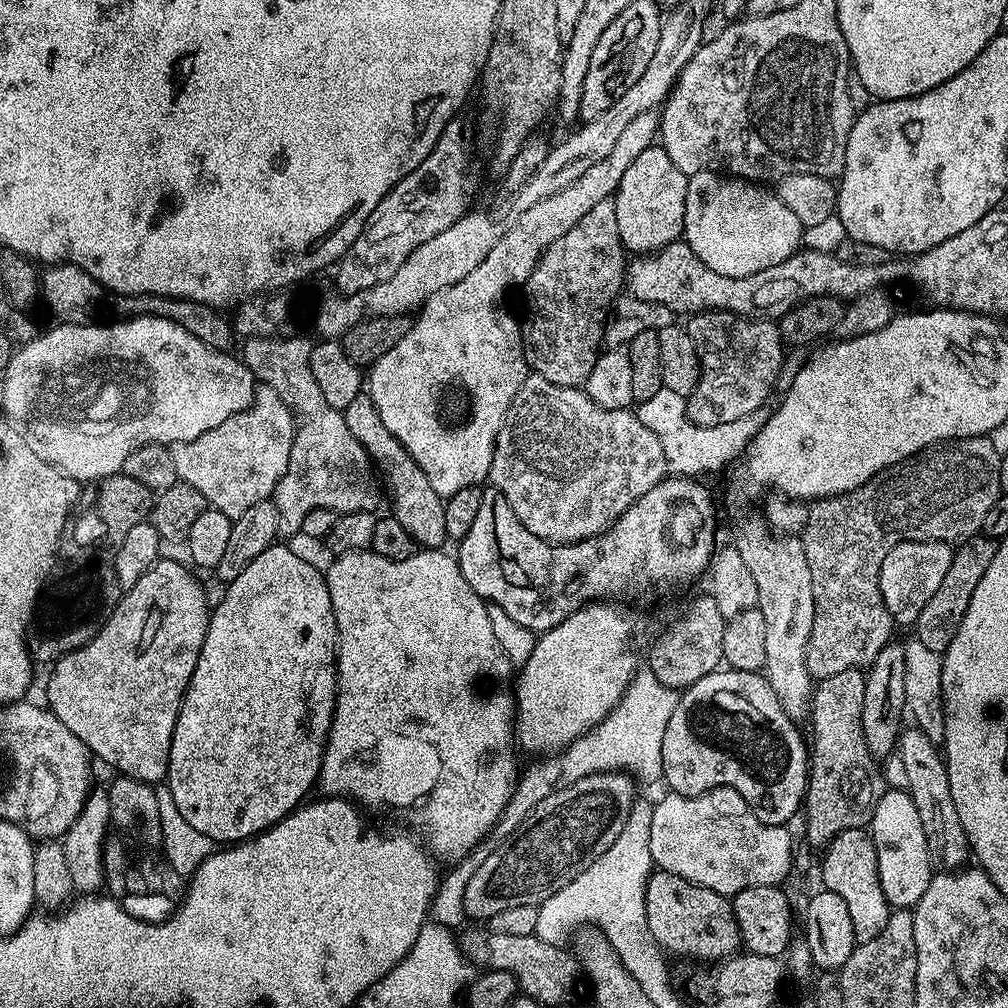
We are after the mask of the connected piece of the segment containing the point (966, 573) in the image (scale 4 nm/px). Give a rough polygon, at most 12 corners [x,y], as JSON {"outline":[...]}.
{"outline":[[961,539],[915,639],[943,654],[994,559],[997,541]]}

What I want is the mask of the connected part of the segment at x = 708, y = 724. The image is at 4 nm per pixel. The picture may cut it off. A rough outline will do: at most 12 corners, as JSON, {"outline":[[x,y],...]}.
{"outline":[[717,670],[662,734],[677,796],[787,825],[810,748],[767,675]]}

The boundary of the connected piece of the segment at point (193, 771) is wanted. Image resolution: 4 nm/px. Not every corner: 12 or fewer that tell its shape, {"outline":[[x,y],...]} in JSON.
{"outline":[[272,544],[211,609],[166,785],[214,842],[320,779],[324,572]]}

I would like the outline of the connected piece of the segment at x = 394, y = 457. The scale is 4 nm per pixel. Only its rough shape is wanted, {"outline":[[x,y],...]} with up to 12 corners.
{"outline":[[362,392],[342,411],[419,547],[447,541],[445,499]]}

